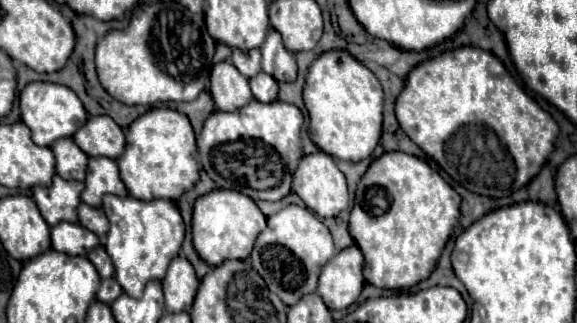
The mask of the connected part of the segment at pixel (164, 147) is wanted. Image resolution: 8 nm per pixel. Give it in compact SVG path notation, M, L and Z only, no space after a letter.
M154 108L136 118L126 132L126 150L118 158L120 178L136 200L178 200L184 192L194 188L200 174L198 148L190 120L170 108Z

